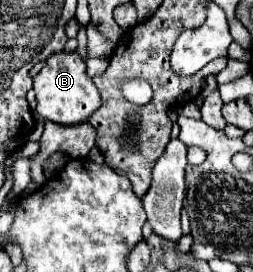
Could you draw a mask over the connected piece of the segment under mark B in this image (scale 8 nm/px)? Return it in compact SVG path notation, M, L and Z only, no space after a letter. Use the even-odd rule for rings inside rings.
M59 52L47 58L41 72L33 78L33 90L37 94L35 110L45 120L53 120L57 124L81 124L101 106L99 90L87 76L85 62L77 52Z

